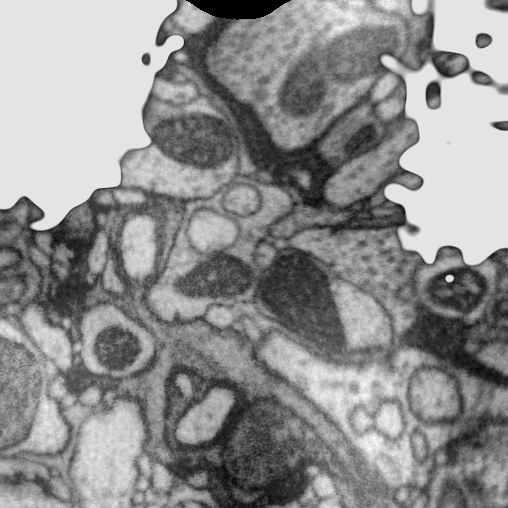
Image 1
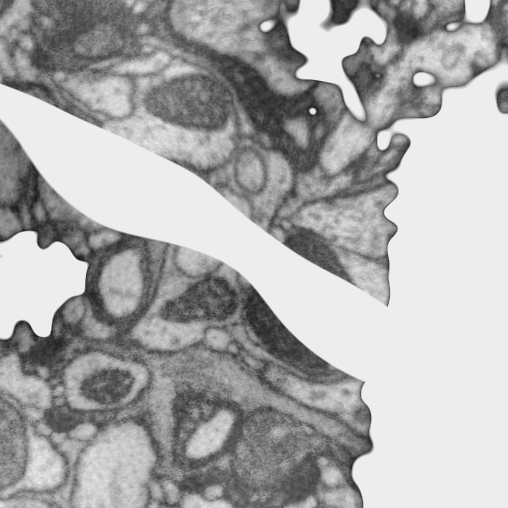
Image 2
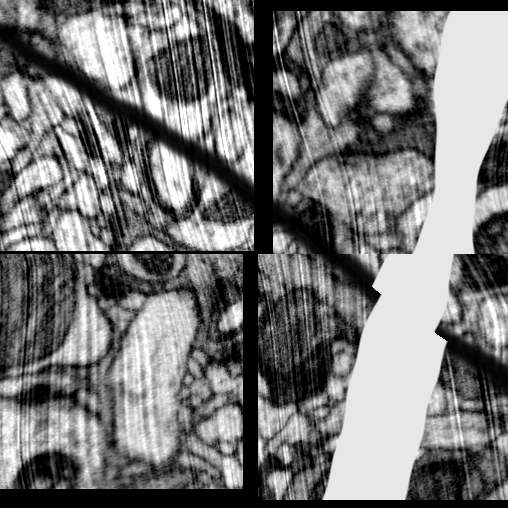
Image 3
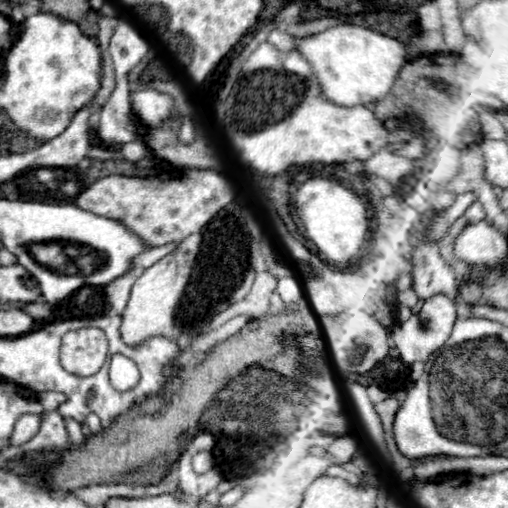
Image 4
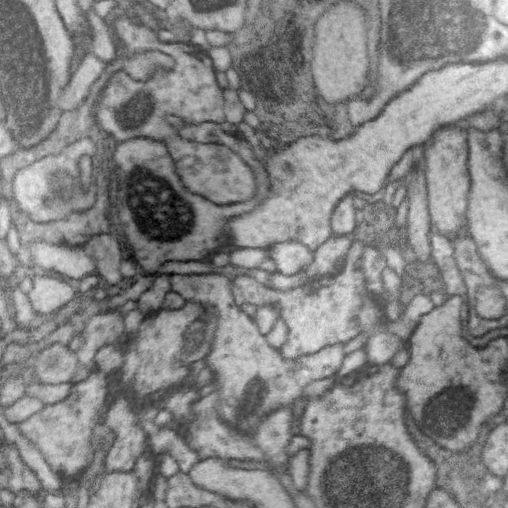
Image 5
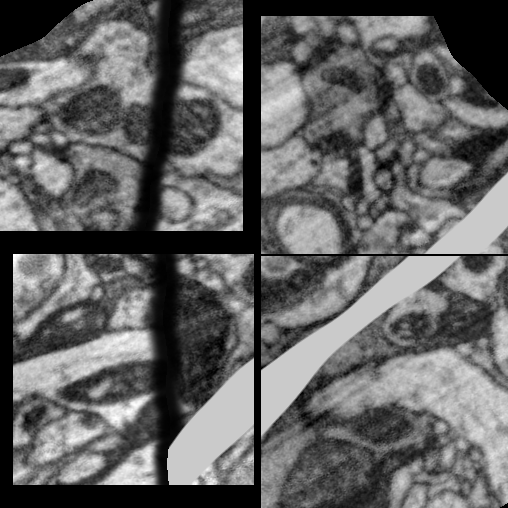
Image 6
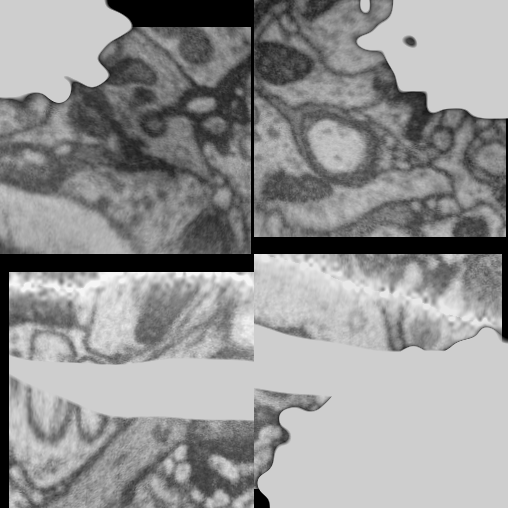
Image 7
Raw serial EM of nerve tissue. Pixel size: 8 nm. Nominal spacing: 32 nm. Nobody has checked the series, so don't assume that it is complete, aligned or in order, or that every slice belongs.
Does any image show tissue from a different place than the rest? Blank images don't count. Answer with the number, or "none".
5

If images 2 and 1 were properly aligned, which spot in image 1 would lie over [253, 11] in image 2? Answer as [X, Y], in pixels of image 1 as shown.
[274, 64]

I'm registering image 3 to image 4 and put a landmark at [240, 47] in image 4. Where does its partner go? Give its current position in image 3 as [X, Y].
[205, 11]

